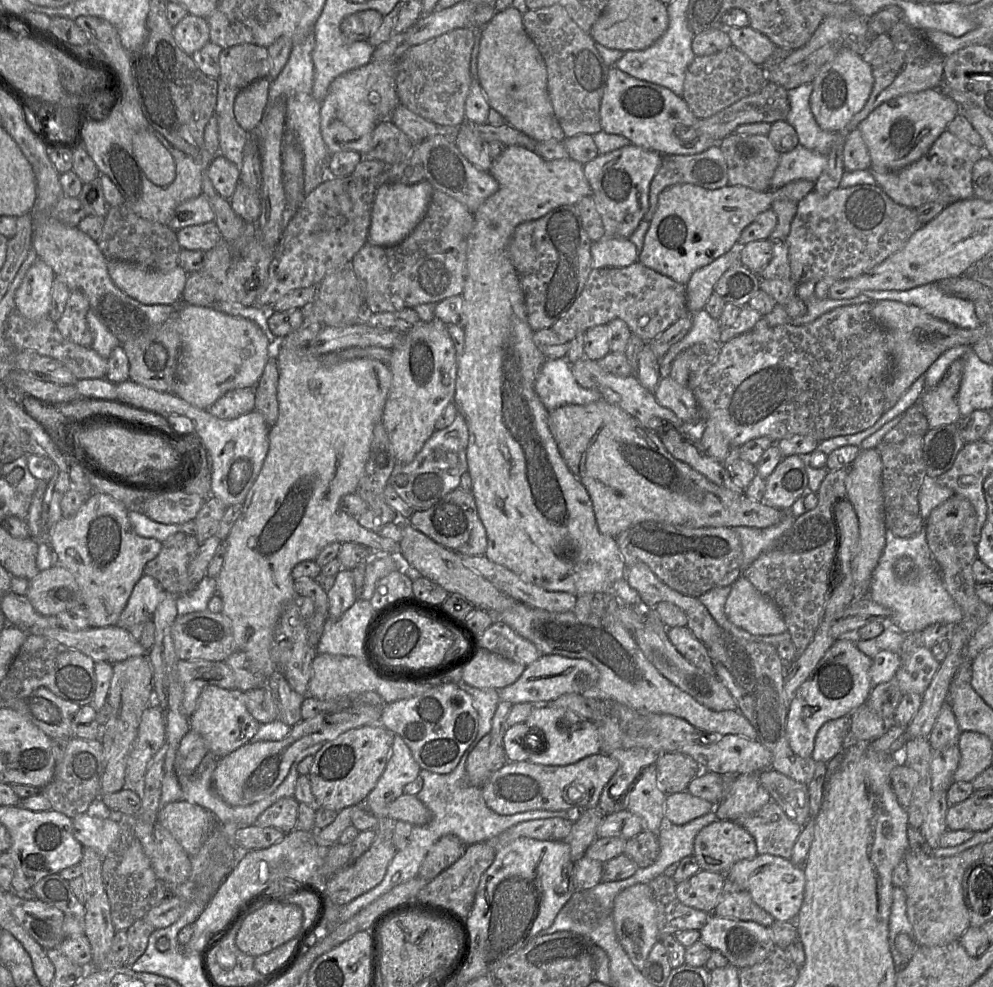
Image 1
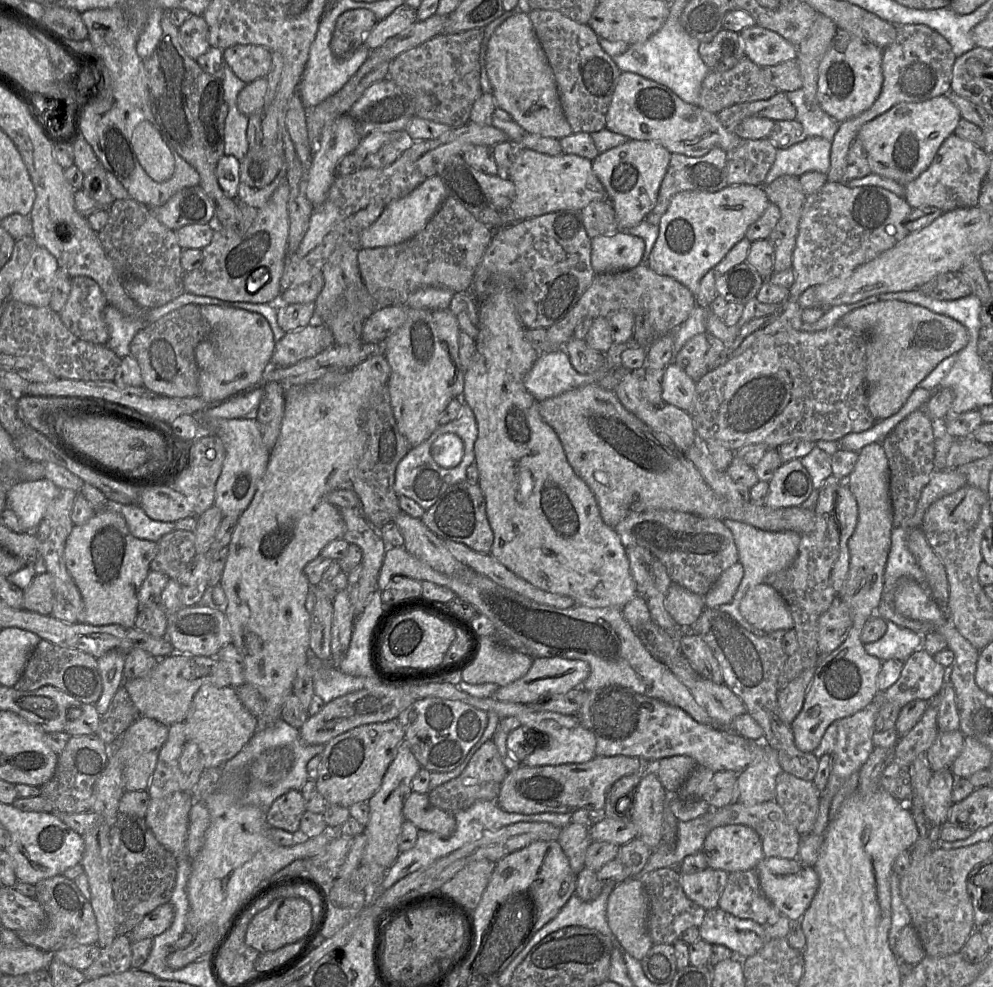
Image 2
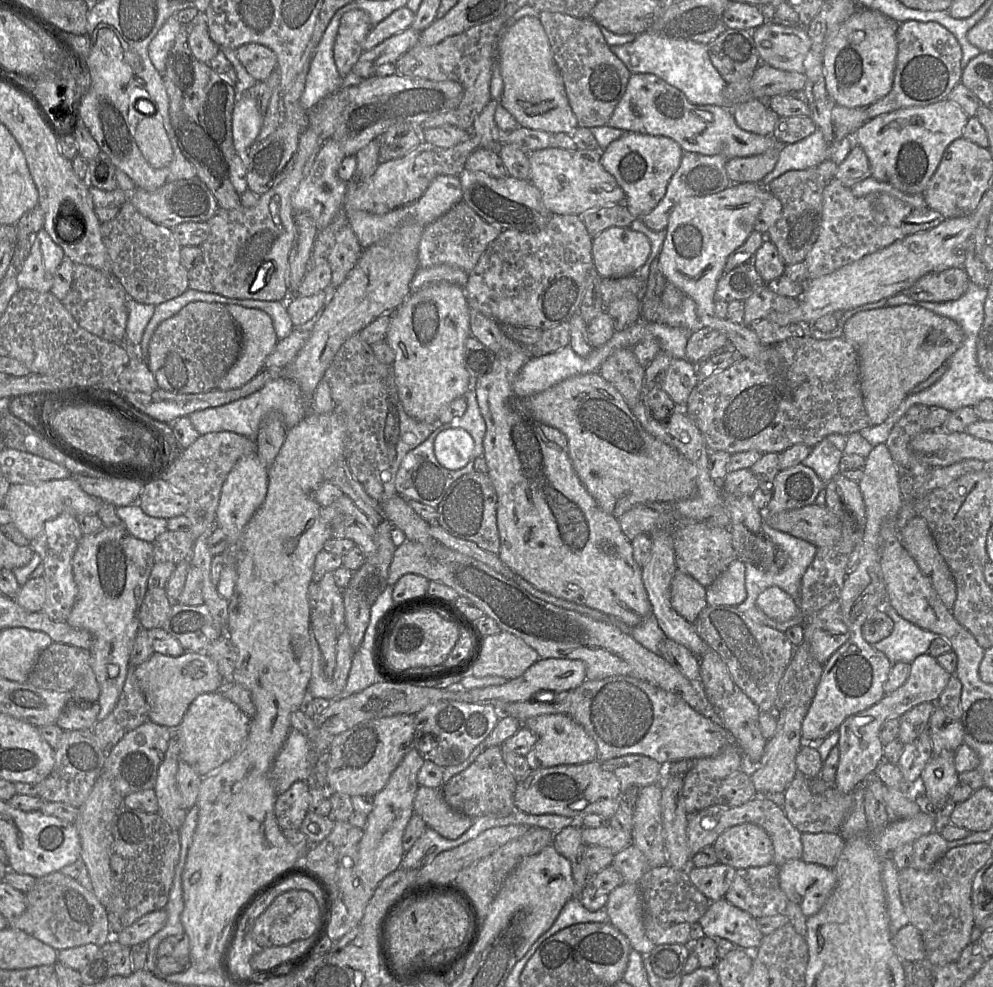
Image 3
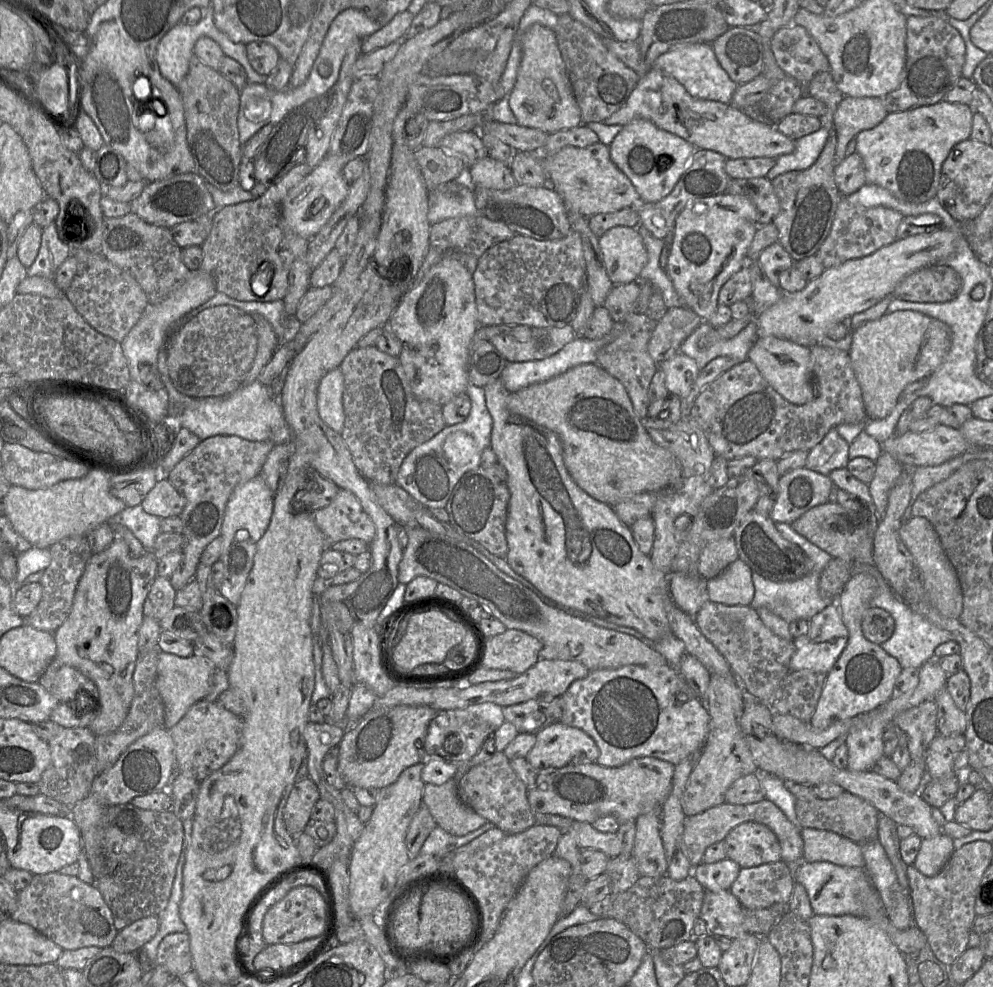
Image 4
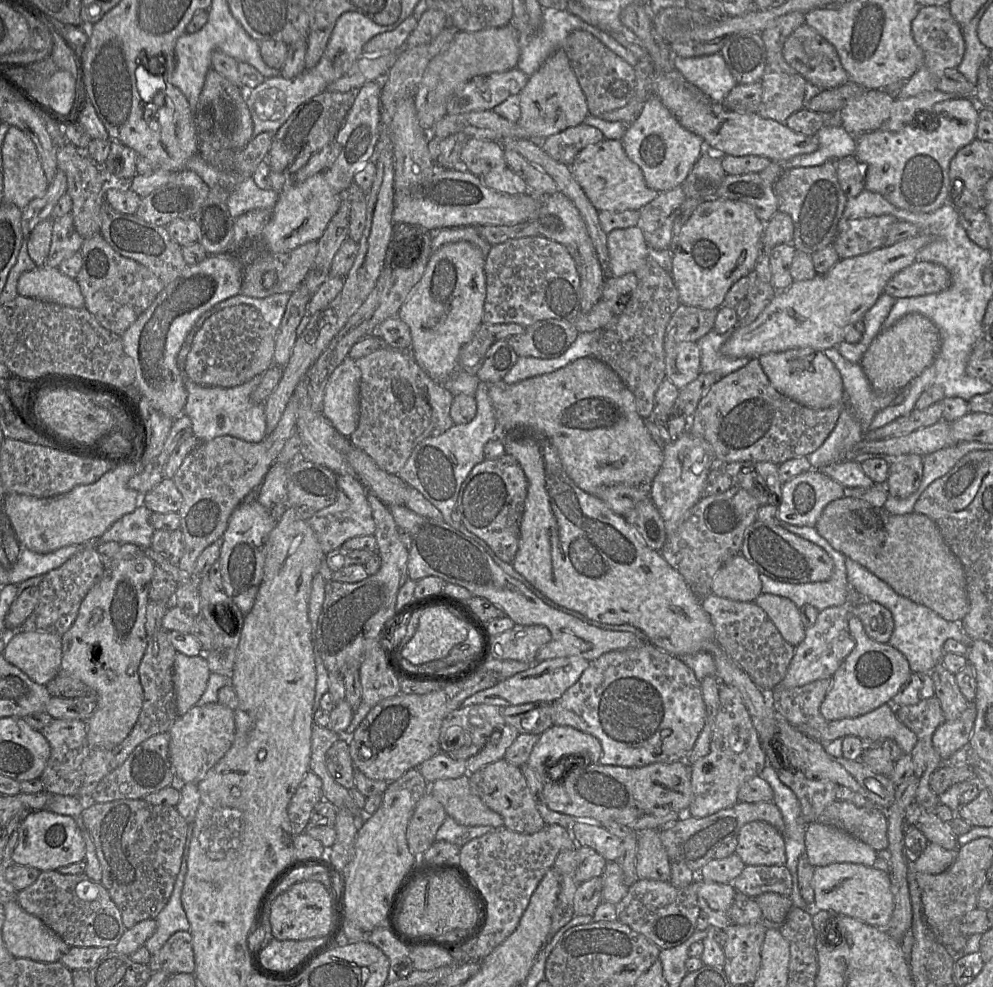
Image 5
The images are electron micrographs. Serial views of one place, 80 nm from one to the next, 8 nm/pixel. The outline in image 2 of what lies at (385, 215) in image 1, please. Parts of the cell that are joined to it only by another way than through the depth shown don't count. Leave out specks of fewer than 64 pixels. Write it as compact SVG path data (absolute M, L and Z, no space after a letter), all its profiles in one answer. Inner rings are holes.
M435 175L408 196L390 202L381 216L366 228L360 236L361 248L377 248L401 244L418 234L448 197L444 181Z

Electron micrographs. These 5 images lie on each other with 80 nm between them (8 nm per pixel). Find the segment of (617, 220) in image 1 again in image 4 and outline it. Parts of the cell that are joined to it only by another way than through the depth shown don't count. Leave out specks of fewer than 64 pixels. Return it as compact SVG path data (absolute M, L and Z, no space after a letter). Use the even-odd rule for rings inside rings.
M636 118L614 138L610 144L610 157L636 188L641 203L655 203L671 193L695 150L692 144L658 128L652 121Z

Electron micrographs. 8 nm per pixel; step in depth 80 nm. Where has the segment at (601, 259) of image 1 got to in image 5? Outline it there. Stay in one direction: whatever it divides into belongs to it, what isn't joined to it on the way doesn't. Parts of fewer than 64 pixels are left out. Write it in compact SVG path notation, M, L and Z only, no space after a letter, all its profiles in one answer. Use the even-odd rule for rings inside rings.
M638 225L608 233L607 249L610 275L615 277L635 272L648 256L648 244Z

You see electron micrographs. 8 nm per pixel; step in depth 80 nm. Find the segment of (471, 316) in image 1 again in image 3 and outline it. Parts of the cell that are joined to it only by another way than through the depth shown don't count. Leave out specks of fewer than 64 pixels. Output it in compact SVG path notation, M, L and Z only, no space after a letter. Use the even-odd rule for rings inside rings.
M545 148L527 153L529 181L541 192L542 201L553 214L583 214L607 206L624 205L625 192L601 164L604 150ZM506 338L503 340L503 346L497 353L497 356L497 367L493 368L490 373L480 377L474 383L473 389L479 410L486 425L482 456L487 464L487 475L493 484L497 496L496 521L500 539L500 549L497 555L499 559L516 574L520 575L542 592L614 616L630 627L638 625L645 617L651 614L651 605L643 583L642 567L640 567L633 558L631 541L623 534L618 519L605 513L581 484L571 464L564 435L557 429L542 424L535 419L524 406L523 398L519 398L514 393L513 383L522 366L530 359L523 346L511 338Z

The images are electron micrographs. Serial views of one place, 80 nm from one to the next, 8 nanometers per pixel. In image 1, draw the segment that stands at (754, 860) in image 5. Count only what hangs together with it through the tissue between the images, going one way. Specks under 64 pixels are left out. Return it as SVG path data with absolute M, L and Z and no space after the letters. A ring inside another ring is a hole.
M716 820L702 828L692 854L701 870L726 873L735 863L758 855L753 836L739 823Z

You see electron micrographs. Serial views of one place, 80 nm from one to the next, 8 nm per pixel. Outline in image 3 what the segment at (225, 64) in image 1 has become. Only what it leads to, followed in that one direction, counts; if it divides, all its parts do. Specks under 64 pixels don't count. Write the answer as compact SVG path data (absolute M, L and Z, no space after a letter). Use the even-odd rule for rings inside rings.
M248 43L236 49L236 54L247 70L257 81L265 81L278 67L275 53L258 43Z

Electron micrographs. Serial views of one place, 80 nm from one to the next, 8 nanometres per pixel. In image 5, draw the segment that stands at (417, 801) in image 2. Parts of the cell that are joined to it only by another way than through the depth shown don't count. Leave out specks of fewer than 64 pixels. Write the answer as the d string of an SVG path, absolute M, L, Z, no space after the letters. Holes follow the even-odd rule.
M468 774L455 779L436 780L429 792L443 805L447 816L463 826L504 826L500 814L491 810L476 795L469 783Z

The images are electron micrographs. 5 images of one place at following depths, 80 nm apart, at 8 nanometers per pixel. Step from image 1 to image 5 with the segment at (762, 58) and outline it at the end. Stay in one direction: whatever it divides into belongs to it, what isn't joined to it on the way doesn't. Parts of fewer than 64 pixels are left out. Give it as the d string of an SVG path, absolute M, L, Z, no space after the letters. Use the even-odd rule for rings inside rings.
M806 24L797 27L786 39L783 46L783 57L808 83L816 85L822 90L832 89L850 82L849 75L843 68L835 47Z

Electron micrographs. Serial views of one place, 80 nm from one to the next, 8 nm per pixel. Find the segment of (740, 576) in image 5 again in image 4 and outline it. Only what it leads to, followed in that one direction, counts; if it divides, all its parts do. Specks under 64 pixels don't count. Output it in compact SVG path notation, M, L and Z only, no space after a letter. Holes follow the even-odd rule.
M741 559L707 582L709 600L729 606L750 605L754 592L752 569Z

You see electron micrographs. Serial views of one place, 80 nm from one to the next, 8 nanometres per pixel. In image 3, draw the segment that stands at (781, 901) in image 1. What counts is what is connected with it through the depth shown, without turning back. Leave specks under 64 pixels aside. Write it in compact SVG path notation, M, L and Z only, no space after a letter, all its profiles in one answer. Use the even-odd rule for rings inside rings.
M797 859L779 866L779 883L788 900L797 903L809 917L822 908L837 879L833 869Z

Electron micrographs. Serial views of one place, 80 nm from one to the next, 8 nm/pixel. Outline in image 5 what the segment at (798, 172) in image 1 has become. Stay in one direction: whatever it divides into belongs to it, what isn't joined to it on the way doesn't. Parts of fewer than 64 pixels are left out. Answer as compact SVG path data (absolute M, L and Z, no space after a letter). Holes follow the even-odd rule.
M826 124L815 136L819 142L817 150L780 162L784 170L817 166L827 161L837 161L846 156L854 155L856 152L857 137L850 135L842 126Z

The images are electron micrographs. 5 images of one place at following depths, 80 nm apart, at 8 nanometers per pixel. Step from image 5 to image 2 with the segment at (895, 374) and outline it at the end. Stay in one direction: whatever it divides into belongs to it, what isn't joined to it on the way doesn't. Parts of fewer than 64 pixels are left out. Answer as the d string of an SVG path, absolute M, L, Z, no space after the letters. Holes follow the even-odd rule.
M897 300L878 301L856 309L841 319L841 324L867 338L866 386L871 415L882 421L897 413L912 392L945 358L957 354L969 341L967 329L958 321L936 314L922 306Z

